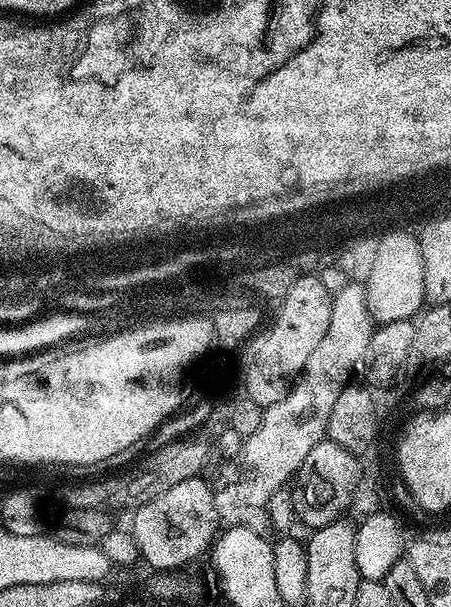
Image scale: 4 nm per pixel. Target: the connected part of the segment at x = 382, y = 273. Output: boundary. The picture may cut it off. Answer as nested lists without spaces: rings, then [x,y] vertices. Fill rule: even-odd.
[[[386,231],[367,270],[367,307],[376,323],[411,320],[425,306],[425,270],[418,237],[409,231]]]

